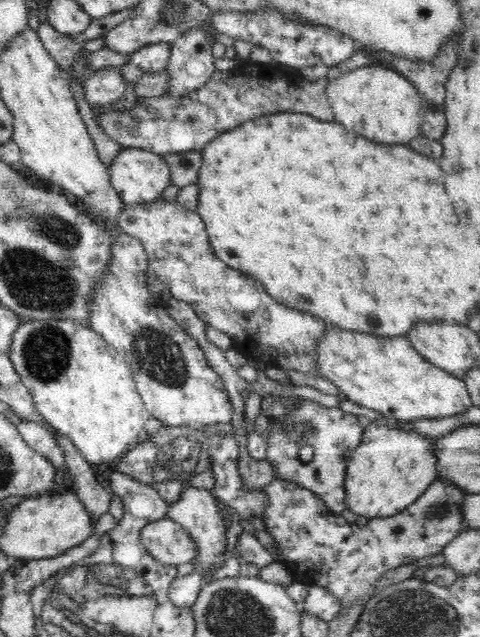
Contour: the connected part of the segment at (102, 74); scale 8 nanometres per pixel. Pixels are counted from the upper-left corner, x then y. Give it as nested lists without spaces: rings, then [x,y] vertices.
[[[105,68],[96,70],[93,76],[87,78],[82,90],[86,103],[97,111],[118,103],[123,98],[127,81],[121,73],[121,68]]]

